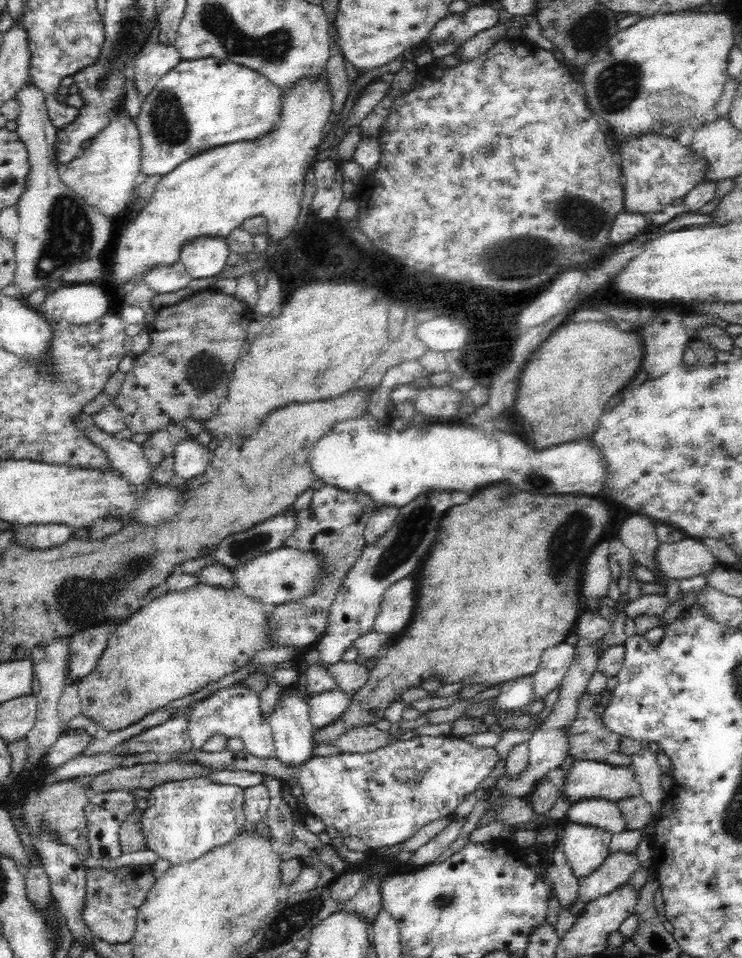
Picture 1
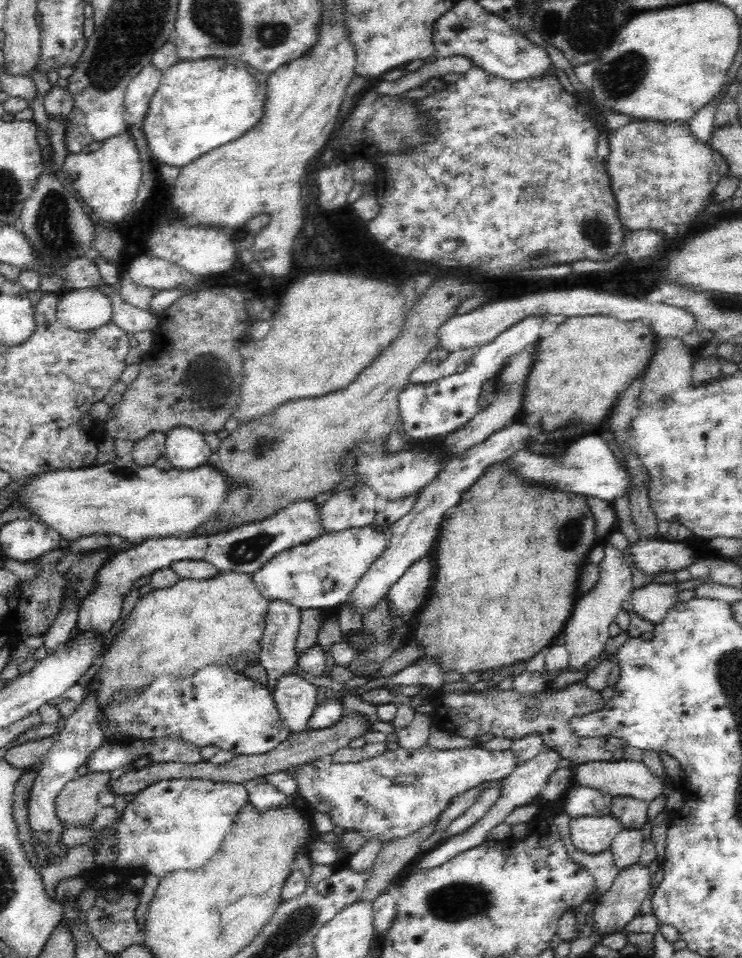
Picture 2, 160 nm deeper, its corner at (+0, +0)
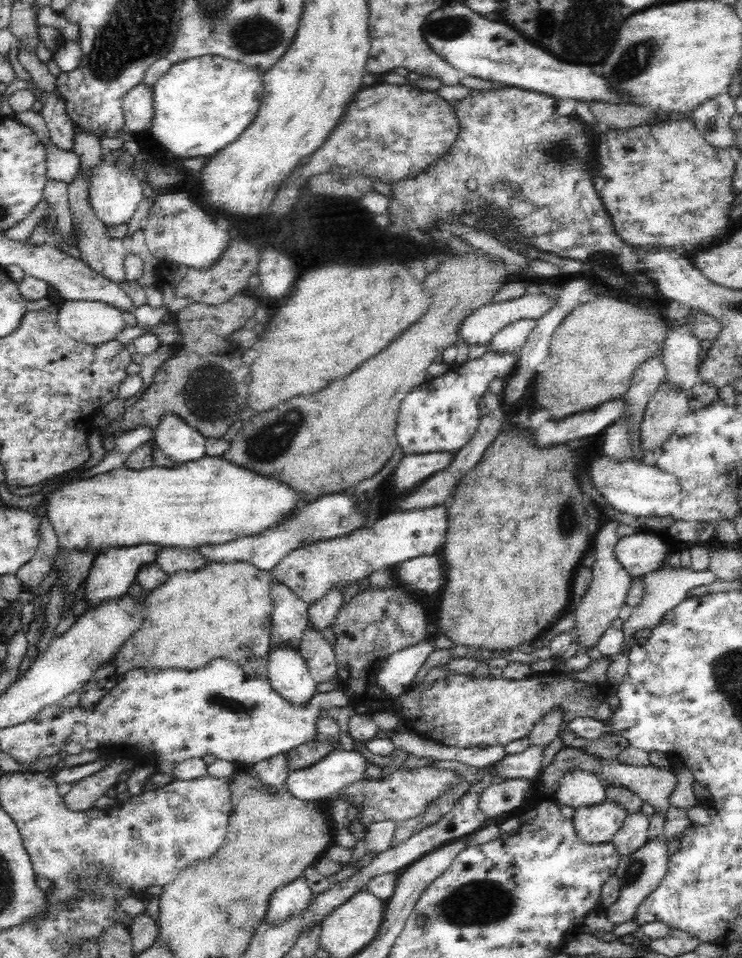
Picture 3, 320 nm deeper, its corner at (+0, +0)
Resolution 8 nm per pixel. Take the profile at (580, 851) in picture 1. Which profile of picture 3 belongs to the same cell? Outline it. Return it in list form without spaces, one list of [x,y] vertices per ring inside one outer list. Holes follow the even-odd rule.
[[[610,800],[598,806],[582,806],[573,814],[577,836],[585,844],[604,844],[612,841],[628,816],[626,808]]]

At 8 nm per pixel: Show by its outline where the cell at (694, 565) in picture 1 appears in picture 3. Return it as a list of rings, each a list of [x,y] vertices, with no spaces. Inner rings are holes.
[[[645,529],[620,537],[615,546],[616,560],[630,577],[643,578],[649,572],[656,572],[664,559],[669,558],[672,550],[664,541],[664,534]]]

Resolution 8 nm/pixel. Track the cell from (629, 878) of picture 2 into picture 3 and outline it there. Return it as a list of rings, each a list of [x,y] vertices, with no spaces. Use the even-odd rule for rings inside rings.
[[[664,836],[646,842],[638,850],[635,850],[628,856],[621,857],[617,868],[617,877],[623,884],[620,890],[620,897],[615,904],[606,908],[604,911],[607,918],[613,924],[619,925],[622,922],[633,920],[636,914],[636,908],[649,896],[649,894],[662,882],[666,872],[668,872],[668,862],[670,862],[670,850],[668,849],[668,842]]]

